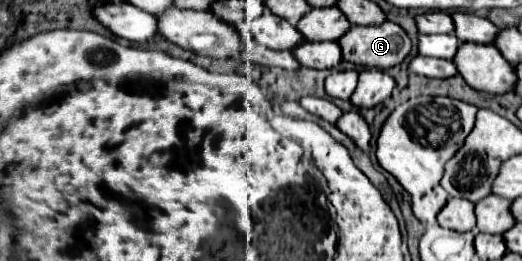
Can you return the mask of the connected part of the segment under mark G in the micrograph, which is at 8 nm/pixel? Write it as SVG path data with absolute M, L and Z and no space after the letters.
M383 22L381 26L351 26L337 44L343 60L381 70L401 64L411 50L411 40L395 22Z

